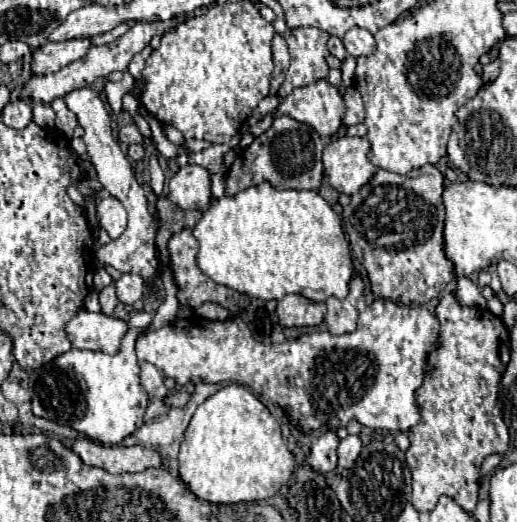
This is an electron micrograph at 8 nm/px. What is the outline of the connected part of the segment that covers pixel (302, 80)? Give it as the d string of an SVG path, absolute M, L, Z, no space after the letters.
M299 27L291 31L289 53L291 53L291 65L287 71L287 77L283 85L279 87L277 95L285 99L293 89L307 87L329 73L327 57L331 55L327 49L329 33L315 29L315 27Z

